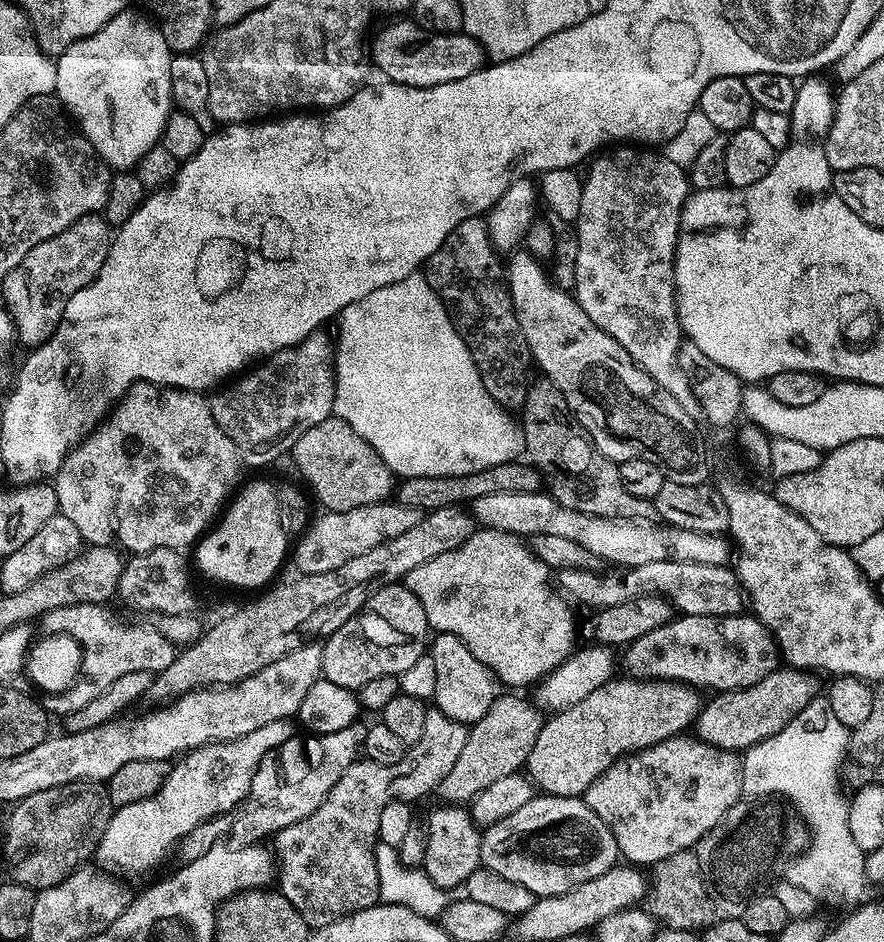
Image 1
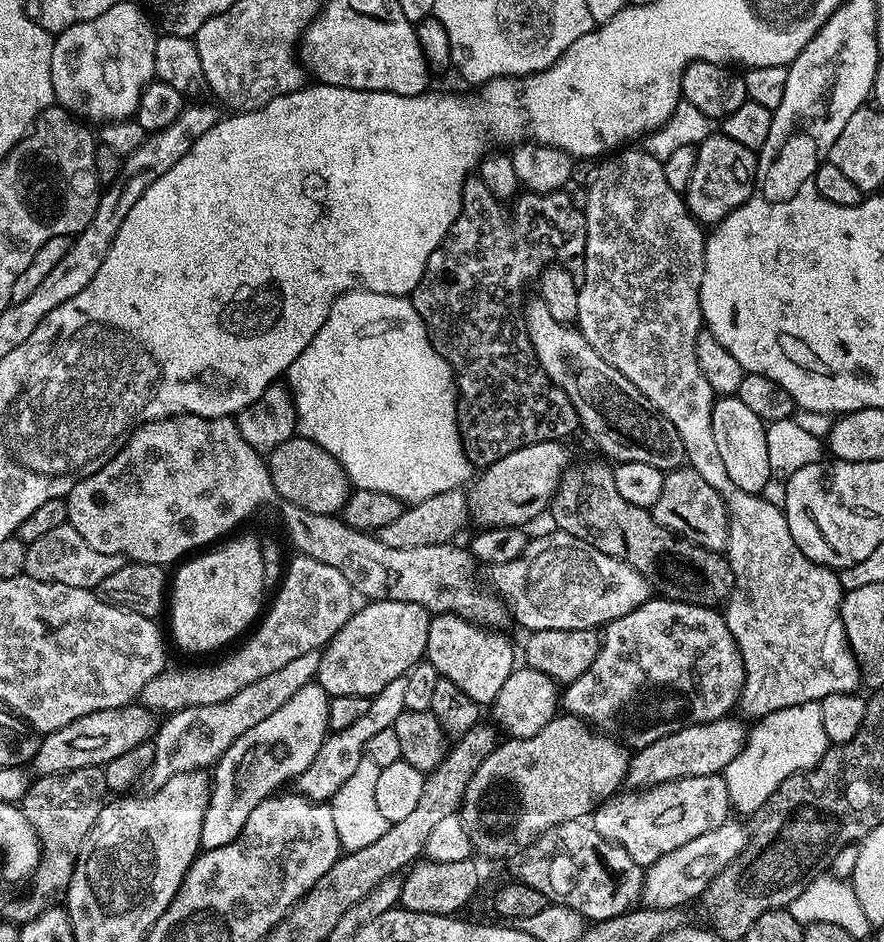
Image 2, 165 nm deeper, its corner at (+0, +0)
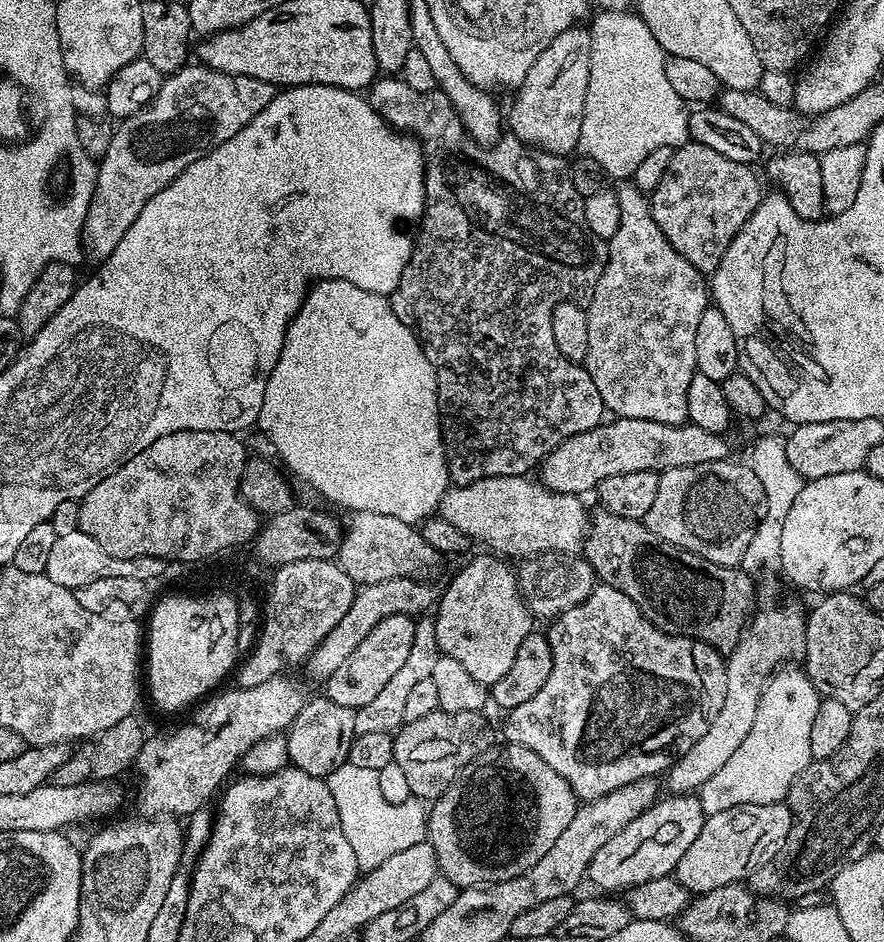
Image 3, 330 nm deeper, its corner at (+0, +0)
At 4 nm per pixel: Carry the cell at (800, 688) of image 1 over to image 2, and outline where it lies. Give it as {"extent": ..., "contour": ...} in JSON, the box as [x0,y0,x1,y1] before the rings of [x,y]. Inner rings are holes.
{"extent":[627,718,746,790],"contour":[[[740,718],[732,719],[691,724],[674,734],[666,734],[666,738],[658,738],[658,742],[650,742],[650,746],[639,749],[628,762],[627,787],[639,790],[671,780],[723,773],[724,768],[730,766],[730,762],[743,750],[746,743],[745,721]]]}

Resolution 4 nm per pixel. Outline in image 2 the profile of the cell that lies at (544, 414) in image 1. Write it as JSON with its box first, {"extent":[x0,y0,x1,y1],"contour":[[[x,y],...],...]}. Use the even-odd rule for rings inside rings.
{"extent":[550,463,734,608],"contour":[[[573,463],[564,471],[550,505],[550,517],[556,523],[553,525],[638,570],[665,600],[681,600],[707,608],[723,605],[734,586],[734,574],[727,559],[663,528],[649,509],[626,502],[614,487],[612,468],[604,464]]]}

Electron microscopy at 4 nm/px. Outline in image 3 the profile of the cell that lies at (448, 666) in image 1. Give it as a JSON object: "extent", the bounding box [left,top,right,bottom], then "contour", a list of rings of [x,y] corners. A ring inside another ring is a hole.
{"extent":[434,554,534,686],"contour":[[[492,554],[483,555],[473,555],[448,589],[439,593],[434,623],[441,653],[455,658],[477,682],[491,686],[510,670],[522,638],[533,631],[534,617],[520,595],[517,573],[508,565],[511,563]]]}

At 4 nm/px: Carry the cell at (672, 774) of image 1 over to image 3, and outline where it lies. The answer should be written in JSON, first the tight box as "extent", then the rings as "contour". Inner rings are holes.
{"extent":[587,794,705,894],"contour":[[[668,794],[657,799],[656,803],[650,805],[645,812],[638,814],[638,818],[634,818],[634,822],[630,822],[630,826],[618,830],[618,834],[614,834],[614,838],[610,838],[610,842],[606,842],[606,846],[602,846],[602,850],[598,850],[598,854],[594,854],[588,867],[587,879],[590,884],[592,880],[594,887],[604,891],[601,893],[616,894],[619,893],[616,892],[619,888],[627,890],[642,882],[650,882],[654,878],[673,875],[682,854],[686,854],[686,850],[690,850],[690,845],[694,843],[694,838],[698,838],[705,819],[700,801],[695,795]]]}

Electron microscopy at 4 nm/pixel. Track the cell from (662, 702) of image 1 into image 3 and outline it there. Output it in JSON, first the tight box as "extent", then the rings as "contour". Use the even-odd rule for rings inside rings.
{"extent":[426,743,578,890],"contour":[[[505,743],[503,747],[493,746],[488,748],[478,758],[474,758],[474,762],[467,764],[460,771],[460,776],[455,782],[434,801],[426,816],[428,822],[426,840],[436,850],[436,857],[440,866],[439,875],[445,876],[450,882],[454,882],[457,889],[460,890],[479,888],[485,884],[497,884],[530,870],[530,866],[534,866],[534,862],[538,862],[538,858],[542,858],[542,854],[546,854],[546,850],[550,850],[550,846],[554,846],[554,842],[560,837],[562,830],[566,830],[566,826],[570,826],[578,807],[578,797],[566,782],[566,778],[562,778],[562,774],[558,774],[558,770],[550,770],[550,766],[546,766],[546,762],[542,762],[542,758],[538,758],[538,754],[534,754],[534,750],[526,750],[526,746],[509,743]],[[504,768],[516,780],[504,780]]]}

